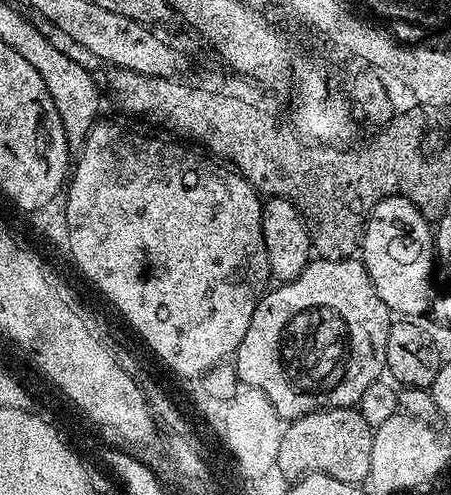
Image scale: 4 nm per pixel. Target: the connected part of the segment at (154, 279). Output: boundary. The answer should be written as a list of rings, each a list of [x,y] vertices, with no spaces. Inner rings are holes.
[[[95,123],[82,142],[82,153],[79,156],[77,153],[76,165],[68,182],[67,224],[70,227],[75,265],[84,272],[87,279],[94,276],[96,284],[102,284],[102,289],[111,291],[113,300],[118,300],[118,307],[124,309],[127,318],[143,332],[144,339],[150,340],[150,345],[158,348],[158,353],[166,356],[167,362],[174,364],[174,369],[178,372],[203,372],[205,368],[210,368],[210,364],[214,364],[214,360],[218,360],[218,356],[227,357],[237,353],[244,334],[248,334],[256,306],[271,287],[268,250],[264,246],[262,229],[263,201],[240,173],[177,139],[161,140],[158,136],[141,136],[138,132],[129,132],[122,124],[102,123]]]

